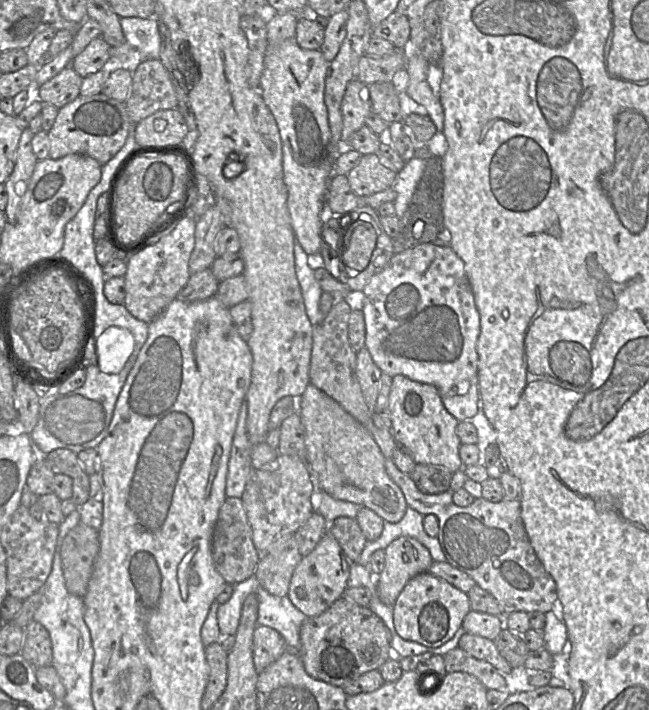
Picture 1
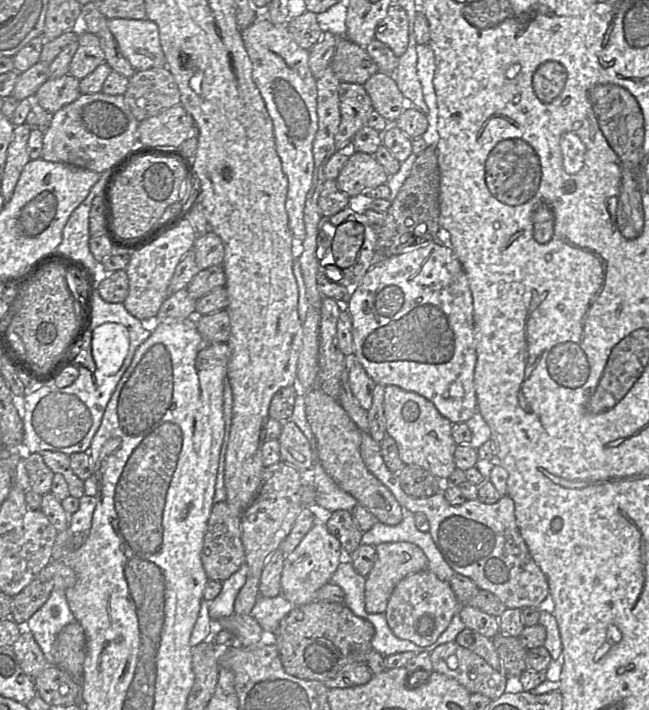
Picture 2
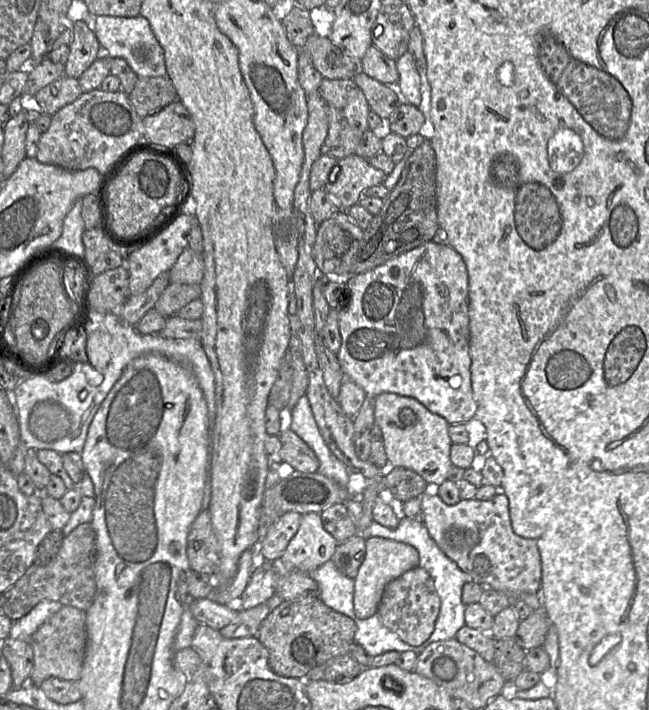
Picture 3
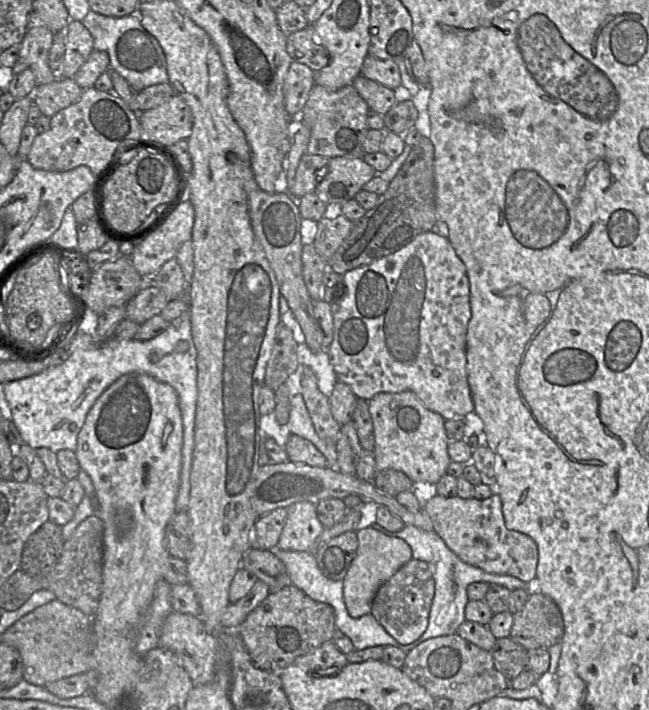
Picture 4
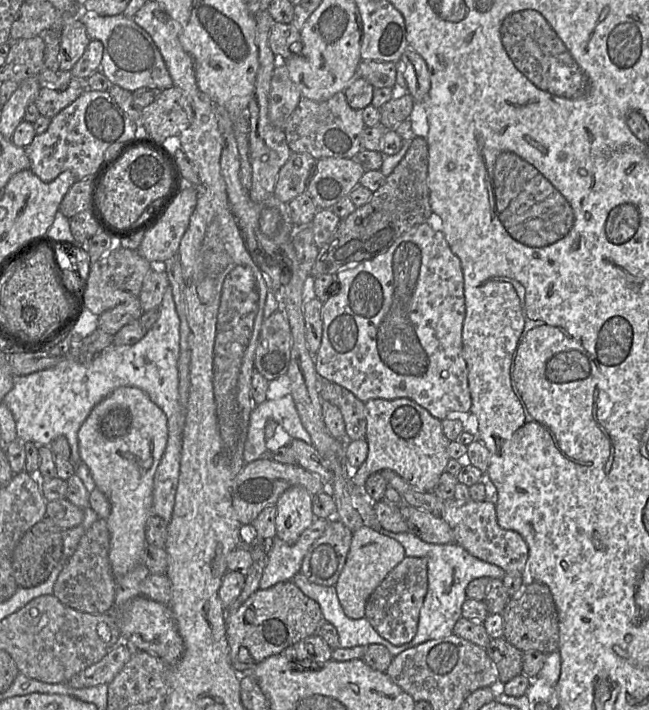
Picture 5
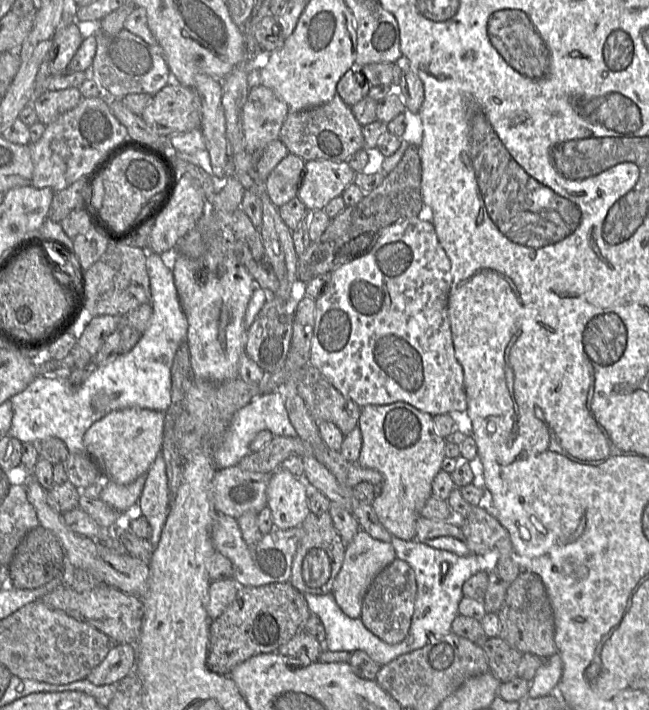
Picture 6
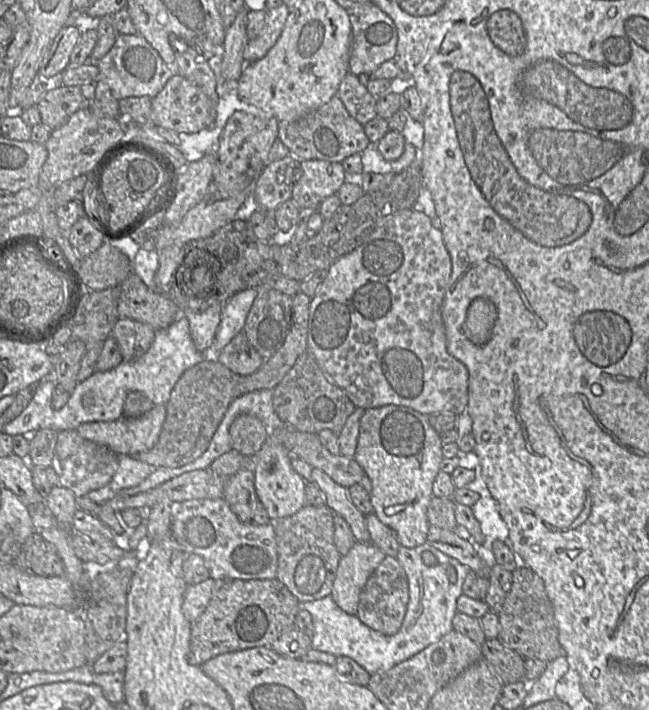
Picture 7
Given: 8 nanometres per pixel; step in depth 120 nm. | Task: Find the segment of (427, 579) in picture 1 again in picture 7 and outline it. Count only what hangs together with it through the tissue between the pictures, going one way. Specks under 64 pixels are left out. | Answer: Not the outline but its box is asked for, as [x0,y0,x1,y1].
[356,556,409,634]

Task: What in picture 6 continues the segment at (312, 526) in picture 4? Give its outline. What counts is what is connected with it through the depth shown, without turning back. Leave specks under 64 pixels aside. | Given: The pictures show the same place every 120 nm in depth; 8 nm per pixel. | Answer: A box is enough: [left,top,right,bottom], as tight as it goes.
[266,467,310,528]

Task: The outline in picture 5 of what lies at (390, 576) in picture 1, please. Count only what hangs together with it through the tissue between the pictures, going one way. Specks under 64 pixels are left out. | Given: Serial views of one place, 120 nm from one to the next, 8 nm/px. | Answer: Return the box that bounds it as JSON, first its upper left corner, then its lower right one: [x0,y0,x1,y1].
[335,525,405,619]

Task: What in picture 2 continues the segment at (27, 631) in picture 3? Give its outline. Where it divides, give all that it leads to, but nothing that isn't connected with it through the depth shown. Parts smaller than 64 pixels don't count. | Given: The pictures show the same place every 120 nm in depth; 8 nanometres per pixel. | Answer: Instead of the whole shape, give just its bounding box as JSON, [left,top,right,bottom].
[24,590,77,665]

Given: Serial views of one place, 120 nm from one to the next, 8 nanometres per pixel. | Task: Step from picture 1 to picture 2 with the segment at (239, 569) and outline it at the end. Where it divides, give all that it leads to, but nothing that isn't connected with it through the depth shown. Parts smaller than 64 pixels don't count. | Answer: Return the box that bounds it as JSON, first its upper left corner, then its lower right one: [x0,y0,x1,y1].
[201,501,245,582]

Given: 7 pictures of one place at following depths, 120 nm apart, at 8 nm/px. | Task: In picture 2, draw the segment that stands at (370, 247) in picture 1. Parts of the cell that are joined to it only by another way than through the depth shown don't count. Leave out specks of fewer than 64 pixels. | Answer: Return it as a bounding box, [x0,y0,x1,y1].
[331,221,364,268]

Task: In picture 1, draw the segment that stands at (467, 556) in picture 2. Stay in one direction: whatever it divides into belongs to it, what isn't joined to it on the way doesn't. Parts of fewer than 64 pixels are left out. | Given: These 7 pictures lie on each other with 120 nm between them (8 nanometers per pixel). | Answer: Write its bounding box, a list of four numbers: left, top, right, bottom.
[385,459,558,615]

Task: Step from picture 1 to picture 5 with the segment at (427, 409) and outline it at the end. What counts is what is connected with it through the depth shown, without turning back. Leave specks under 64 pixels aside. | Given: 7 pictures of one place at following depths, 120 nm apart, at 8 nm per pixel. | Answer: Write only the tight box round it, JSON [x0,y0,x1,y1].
[351,398,450,492]

